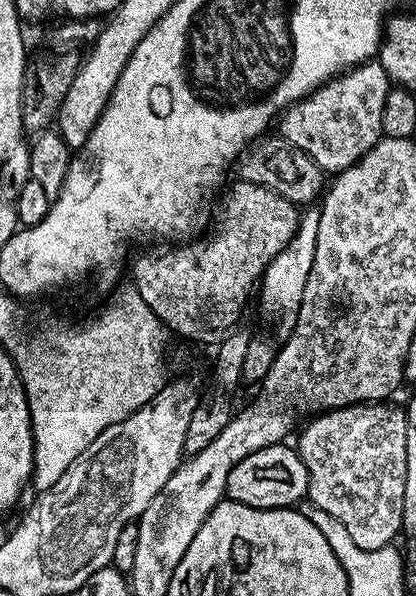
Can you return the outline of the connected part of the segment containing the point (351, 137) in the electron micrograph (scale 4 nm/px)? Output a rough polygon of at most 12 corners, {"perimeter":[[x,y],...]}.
{"perimeter":[[364,61],[280,114],[326,174],[381,140],[390,88]]}

